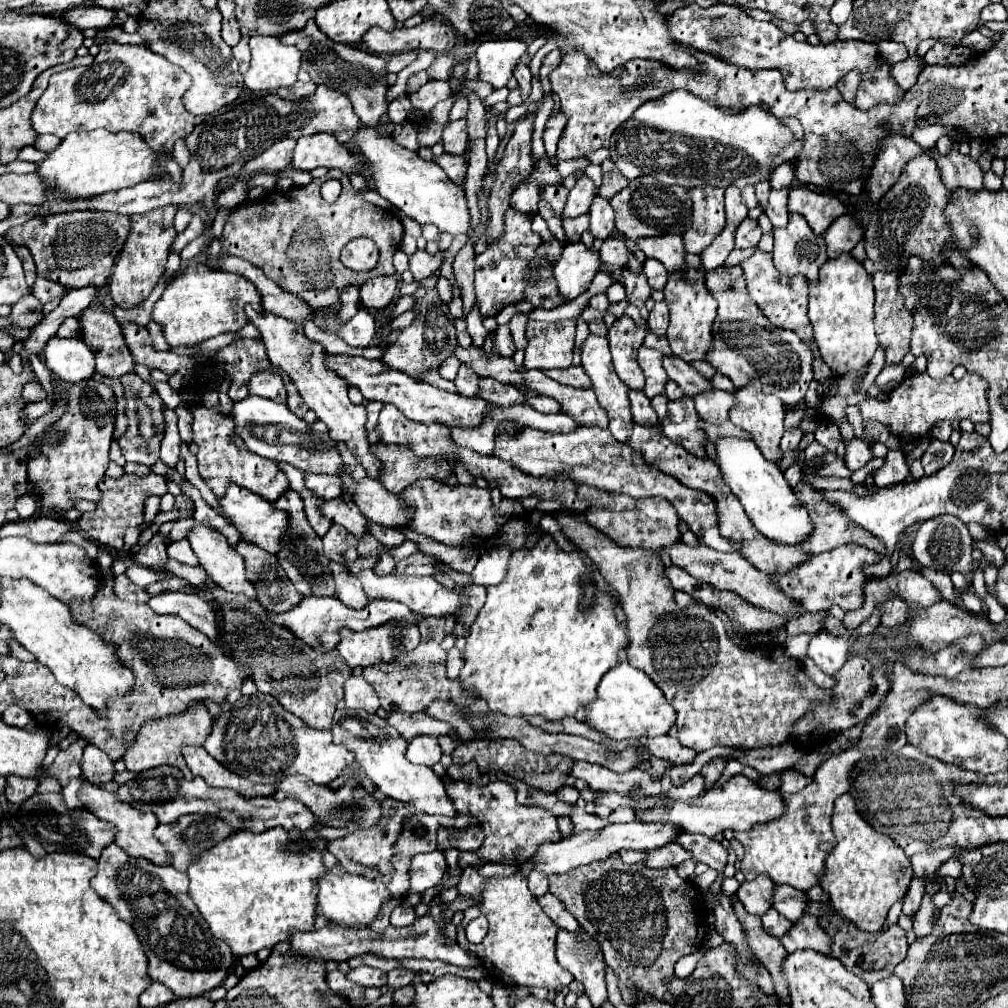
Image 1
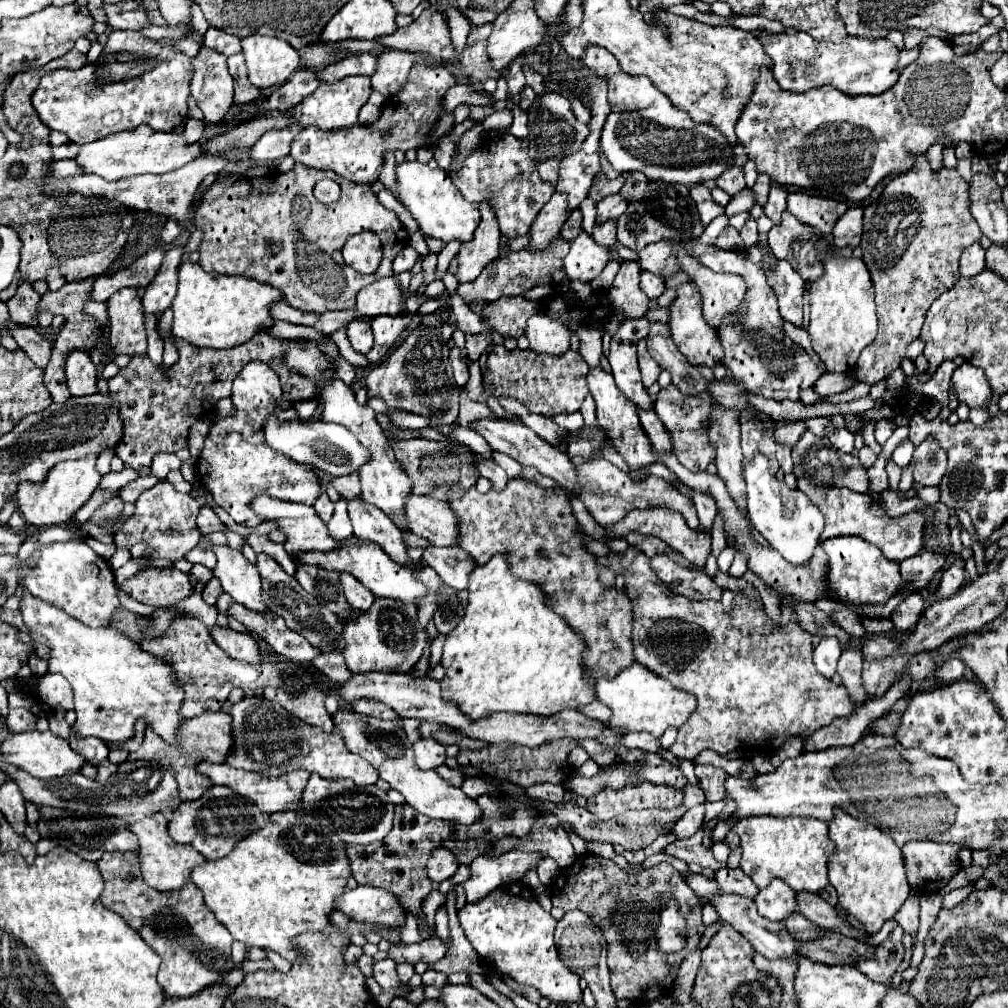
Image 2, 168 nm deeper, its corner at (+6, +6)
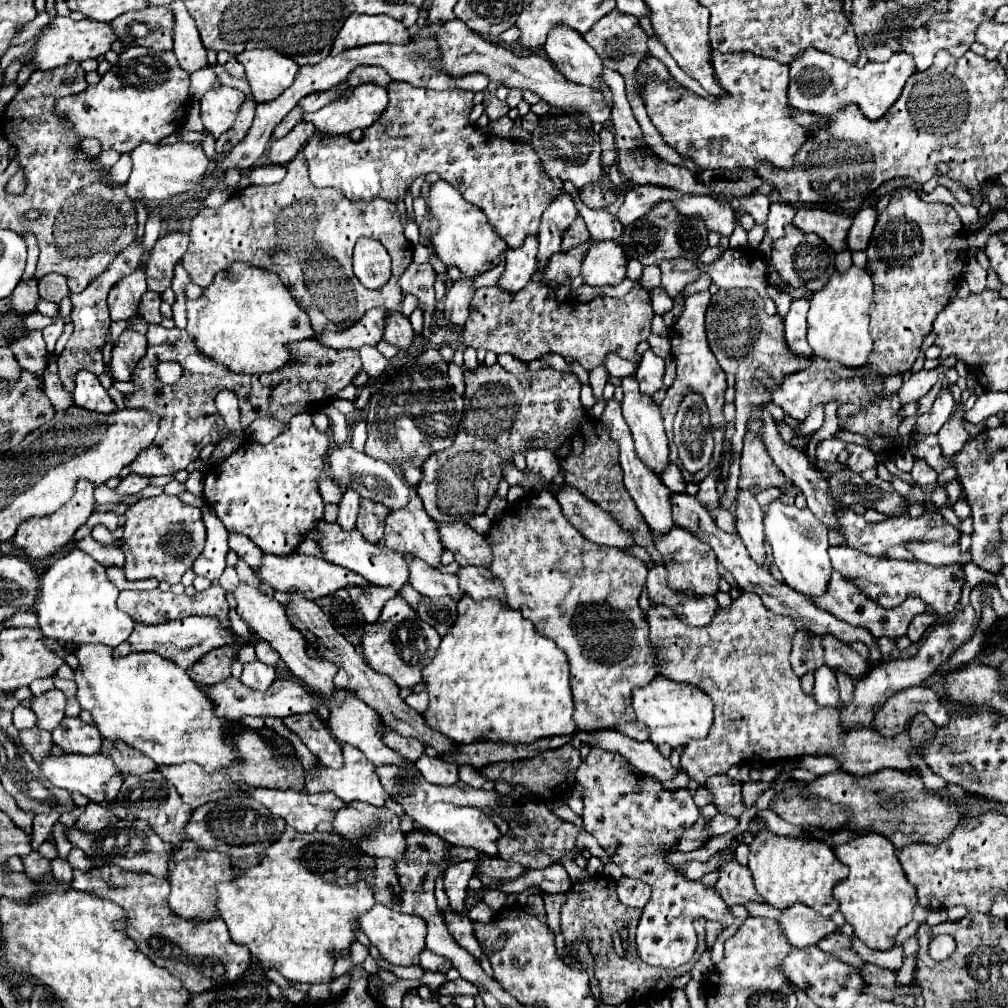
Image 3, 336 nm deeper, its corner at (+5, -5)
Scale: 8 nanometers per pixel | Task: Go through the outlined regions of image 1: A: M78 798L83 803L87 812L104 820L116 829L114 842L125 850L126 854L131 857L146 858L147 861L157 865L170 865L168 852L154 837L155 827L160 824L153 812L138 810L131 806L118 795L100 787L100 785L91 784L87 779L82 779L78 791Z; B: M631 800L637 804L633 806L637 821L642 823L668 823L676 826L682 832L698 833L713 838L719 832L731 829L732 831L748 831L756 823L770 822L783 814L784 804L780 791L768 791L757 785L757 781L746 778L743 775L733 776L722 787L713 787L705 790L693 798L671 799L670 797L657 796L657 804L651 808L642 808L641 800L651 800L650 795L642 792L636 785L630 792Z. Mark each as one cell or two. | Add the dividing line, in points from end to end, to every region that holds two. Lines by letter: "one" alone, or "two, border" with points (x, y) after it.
A: one
B: one

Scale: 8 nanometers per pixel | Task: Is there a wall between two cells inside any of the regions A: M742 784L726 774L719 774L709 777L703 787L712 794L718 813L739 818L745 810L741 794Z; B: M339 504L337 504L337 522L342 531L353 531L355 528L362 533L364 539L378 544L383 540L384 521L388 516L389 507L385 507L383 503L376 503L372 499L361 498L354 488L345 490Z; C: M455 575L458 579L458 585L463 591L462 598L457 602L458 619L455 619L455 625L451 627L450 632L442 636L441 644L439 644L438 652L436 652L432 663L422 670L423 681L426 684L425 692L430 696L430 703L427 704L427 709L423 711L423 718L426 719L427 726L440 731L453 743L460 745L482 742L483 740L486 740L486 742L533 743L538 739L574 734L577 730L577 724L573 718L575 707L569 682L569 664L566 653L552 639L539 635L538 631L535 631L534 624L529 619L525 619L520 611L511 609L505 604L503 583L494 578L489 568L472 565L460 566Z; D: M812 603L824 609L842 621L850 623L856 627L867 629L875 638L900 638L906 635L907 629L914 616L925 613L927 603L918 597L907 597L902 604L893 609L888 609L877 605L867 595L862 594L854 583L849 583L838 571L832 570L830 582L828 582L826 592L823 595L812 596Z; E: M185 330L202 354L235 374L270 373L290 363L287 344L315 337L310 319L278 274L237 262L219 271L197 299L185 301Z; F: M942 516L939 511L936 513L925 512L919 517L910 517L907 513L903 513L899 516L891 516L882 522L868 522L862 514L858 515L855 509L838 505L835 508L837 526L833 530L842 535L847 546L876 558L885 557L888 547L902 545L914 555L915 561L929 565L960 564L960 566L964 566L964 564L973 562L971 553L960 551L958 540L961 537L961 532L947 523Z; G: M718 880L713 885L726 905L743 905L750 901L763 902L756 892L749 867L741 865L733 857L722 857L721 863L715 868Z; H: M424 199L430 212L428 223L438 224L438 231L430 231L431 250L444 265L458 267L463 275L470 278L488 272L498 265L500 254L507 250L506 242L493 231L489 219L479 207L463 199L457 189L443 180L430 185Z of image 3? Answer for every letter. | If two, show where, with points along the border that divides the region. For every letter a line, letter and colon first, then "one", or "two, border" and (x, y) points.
A: one
B: two, border (361, 498), (355, 520), (356, 527)
C: two, border (463, 594), (465, 593), (475, 599), (494, 596), (504, 602)
D: one
E: one
F: two, border (957, 542), (943, 544), (938, 541), (912, 541), (905, 546)
G: one
H: one

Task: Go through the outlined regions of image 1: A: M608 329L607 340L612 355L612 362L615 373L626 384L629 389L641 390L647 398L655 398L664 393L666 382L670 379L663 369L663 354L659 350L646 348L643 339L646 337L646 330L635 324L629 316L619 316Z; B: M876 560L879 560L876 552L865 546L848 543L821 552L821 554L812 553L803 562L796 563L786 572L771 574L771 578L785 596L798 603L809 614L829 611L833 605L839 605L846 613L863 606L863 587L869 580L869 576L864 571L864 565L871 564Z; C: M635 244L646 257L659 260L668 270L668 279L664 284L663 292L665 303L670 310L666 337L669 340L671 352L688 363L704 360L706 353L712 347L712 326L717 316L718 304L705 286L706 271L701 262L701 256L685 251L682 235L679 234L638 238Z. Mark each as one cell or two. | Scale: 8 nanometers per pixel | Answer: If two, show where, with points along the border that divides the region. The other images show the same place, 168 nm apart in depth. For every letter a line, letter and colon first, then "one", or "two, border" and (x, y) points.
A: two, border (642, 345), (638, 348), (636, 357), (644, 377), (642, 391)
B: one
C: two, border (686, 251), (683, 255), (683, 263), (680, 269), (668, 272)

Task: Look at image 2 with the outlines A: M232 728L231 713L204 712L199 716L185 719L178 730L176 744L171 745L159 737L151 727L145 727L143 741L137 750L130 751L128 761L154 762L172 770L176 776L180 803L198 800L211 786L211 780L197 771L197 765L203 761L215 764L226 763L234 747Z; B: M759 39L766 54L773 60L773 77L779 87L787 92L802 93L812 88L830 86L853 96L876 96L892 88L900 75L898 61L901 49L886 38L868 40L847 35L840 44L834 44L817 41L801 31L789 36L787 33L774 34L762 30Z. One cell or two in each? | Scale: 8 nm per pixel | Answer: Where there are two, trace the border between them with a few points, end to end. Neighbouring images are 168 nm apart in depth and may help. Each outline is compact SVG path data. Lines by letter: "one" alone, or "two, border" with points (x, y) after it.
A: one
B: one

